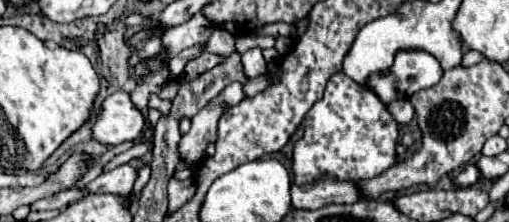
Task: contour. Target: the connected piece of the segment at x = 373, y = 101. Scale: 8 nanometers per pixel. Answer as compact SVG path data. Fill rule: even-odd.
M343 73L331 75L323 99L305 115L303 137L293 145L293 183L307 185L323 175L337 181L359 181L381 175L395 165L395 138L399 124L379 97Z

